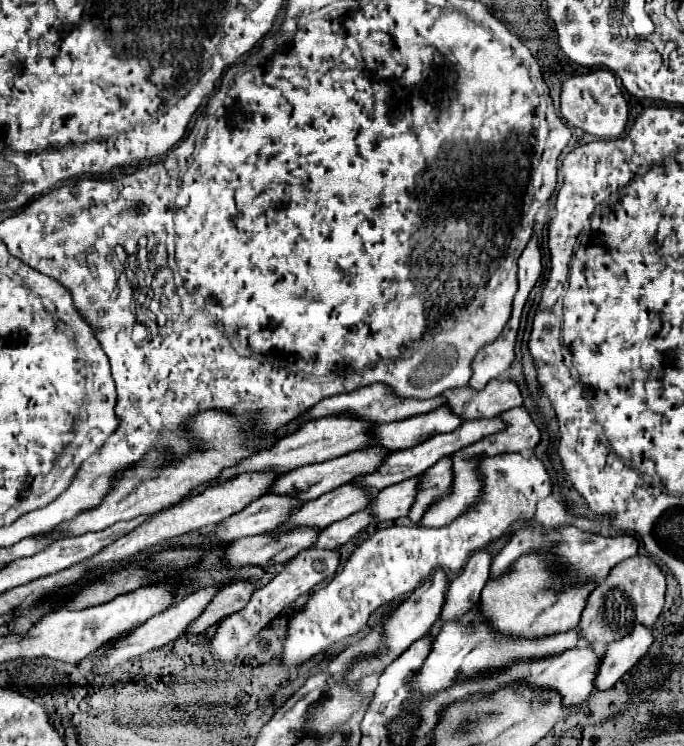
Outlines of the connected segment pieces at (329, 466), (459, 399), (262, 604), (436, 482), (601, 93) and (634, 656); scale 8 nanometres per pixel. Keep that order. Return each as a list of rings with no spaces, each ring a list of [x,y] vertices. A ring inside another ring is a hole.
[[[370,447],[370,449],[362,449],[362,451],[354,451],[354,453],[346,453],[338,459],[330,459],[330,461],[322,461],[322,463],[312,463],[312,465],[304,465],[304,467],[298,467],[286,475],[280,475],[276,477],[276,481],[270,485],[270,491],[268,493],[274,493],[274,495],[288,495],[288,497],[294,497],[294,499],[300,499],[300,501],[310,501],[310,499],[318,499],[320,495],[340,487],[340,485],[346,485],[348,481],[352,481],[354,477],[358,475],[366,475],[366,473],[372,473],[380,467],[382,459],[384,459],[386,451],[384,449],[376,449],[376,447]]]
[[[492,379],[482,391],[474,391],[470,387],[450,389],[442,393],[446,397],[446,405],[458,413],[458,417],[466,419],[490,419],[500,413],[520,407],[522,397],[512,381]]]
[[[308,549],[298,553],[290,563],[284,565],[284,571],[280,571],[266,587],[258,589],[246,607],[242,607],[236,613],[230,613],[222,621],[218,621],[216,635],[210,639],[212,657],[218,663],[234,663],[238,659],[238,653],[258,635],[262,627],[266,627],[284,607],[294,603],[300,595],[306,595],[314,585],[318,585],[324,579],[334,577],[338,567],[340,553],[338,551],[326,551],[326,549]]]
[[[442,457],[436,465],[426,469],[426,473],[420,475],[420,485],[416,493],[416,501],[410,507],[408,517],[418,523],[422,513],[432,505],[432,501],[438,501],[442,495],[448,493],[450,483],[452,483],[452,465],[450,457]]]
[[[594,69],[586,75],[574,75],[562,83],[560,93],[560,113],[564,121],[572,127],[580,127],[596,137],[620,137],[628,123],[628,105],[622,91],[616,85],[612,71]]]
[[[636,625],[634,631],[614,643],[610,643],[600,657],[598,673],[594,677],[594,689],[610,689],[622,675],[626,675],[650,649],[654,637],[644,625]]]

